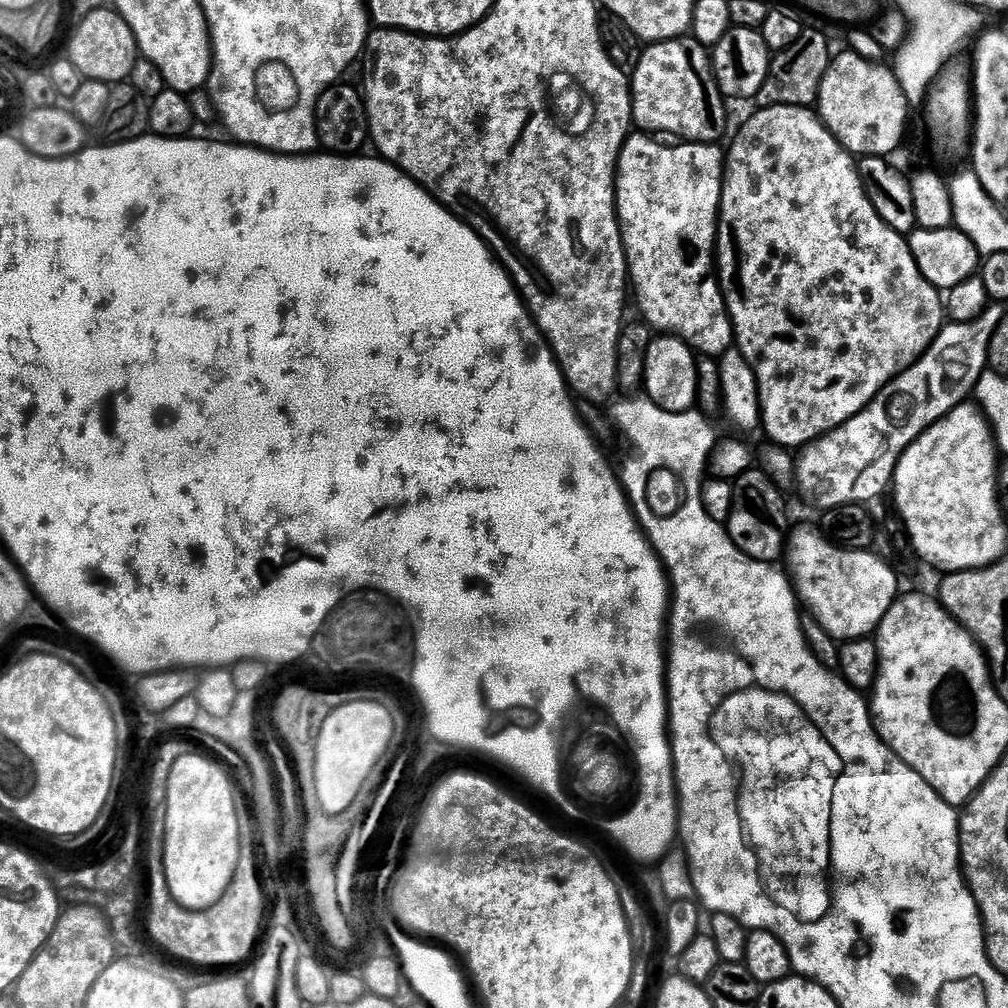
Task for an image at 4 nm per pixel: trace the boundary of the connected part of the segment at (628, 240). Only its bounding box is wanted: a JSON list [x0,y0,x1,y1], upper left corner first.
[616,134,734,358]

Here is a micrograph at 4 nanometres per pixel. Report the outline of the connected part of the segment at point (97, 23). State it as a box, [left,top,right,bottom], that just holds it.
[67,6,138,86]

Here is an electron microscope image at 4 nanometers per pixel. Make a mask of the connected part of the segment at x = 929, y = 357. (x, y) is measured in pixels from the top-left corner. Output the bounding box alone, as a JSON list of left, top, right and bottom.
[796,302,1006,510]

